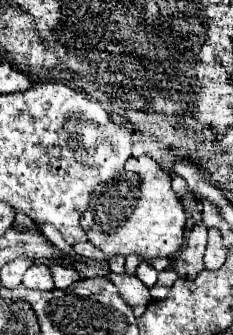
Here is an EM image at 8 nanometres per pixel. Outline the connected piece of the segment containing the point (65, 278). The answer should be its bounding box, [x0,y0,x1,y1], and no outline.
[50,264,80,290]

